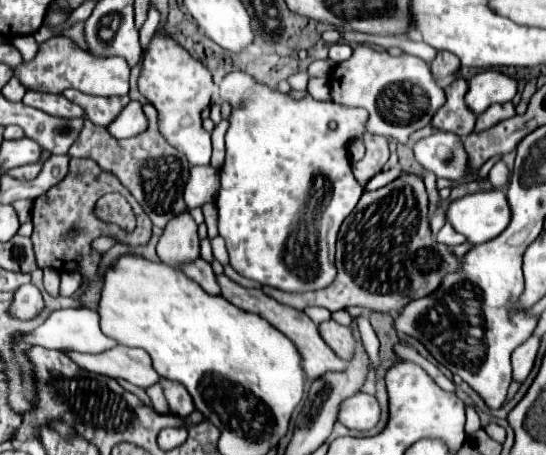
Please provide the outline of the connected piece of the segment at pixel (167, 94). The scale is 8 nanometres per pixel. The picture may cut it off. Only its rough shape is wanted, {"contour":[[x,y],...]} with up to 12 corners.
{"contour":[[161,33],[139,91],[167,143],[209,165],[209,69]]}

